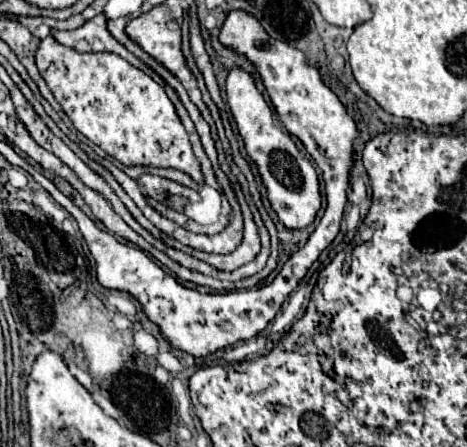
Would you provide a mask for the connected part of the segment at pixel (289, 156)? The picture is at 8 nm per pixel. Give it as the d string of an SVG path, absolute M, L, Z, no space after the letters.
M235 65L227 75L227 105L237 121L237 129L245 141L245 149L249 157L259 167L261 179L267 187L269 203L275 209L277 217L287 229L303 229L315 221L317 211L321 209L321 193L319 193L319 177L309 159L297 149L293 139L273 123L273 111L267 105L261 91L255 87L253 75L243 67Z

